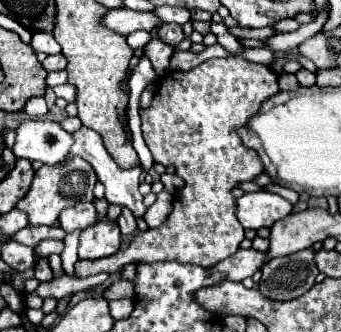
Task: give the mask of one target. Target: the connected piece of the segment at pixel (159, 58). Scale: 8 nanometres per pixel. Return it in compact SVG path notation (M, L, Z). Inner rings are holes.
M152 38L144 52L146 52L146 56L150 58L150 62L152 62L156 74L158 74L158 76L164 76L164 74L168 72L168 62L170 62L170 56L172 56L174 48L168 46L168 44L164 44L164 42L158 40L158 38Z

